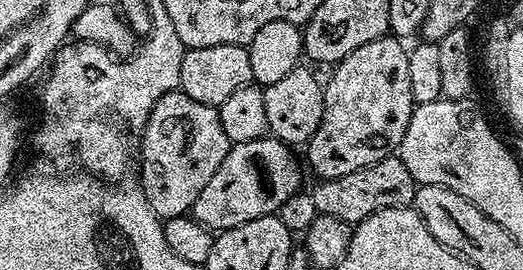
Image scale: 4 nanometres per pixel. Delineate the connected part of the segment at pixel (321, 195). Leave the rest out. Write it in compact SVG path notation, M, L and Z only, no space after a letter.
M398 155L381 159L369 167L361 167L361 171L349 171L349 175L319 179L314 183L316 185L310 186L309 192L316 214L341 219L352 227L382 209L410 206L415 200L417 188L413 175L409 175L409 167L401 163Z

